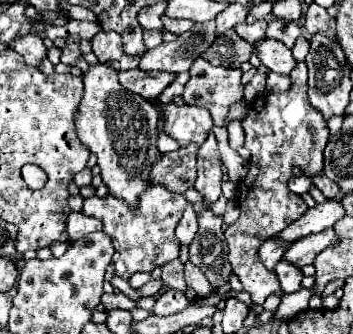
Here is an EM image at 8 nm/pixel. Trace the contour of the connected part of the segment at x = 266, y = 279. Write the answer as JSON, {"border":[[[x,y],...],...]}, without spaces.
{"border":[[[304,61],[292,69],[290,79],[292,85],[288,91],[258,95],[250,105],[248,115],[242,119],[246,133],[244,147],[248,147],[251,152],[250,167],[246,179],[239,184],[240,217],[234,225],[228,225],[224,235],[232,271],[238,275],[244,291],[250,293],[252,301],[266,301],[268,295],[280,291],[274,271],[268,271],[258,261],[258,249],[262,241],[286,229],[308,209],[308,205],[288,189],[292,167],[298,165],[308,177],[310,173],[322,173],[322,151],[328,143],[328,125],[324,117],[316,109],[310,109],[310,103],[306,101],[308,73]]]}

